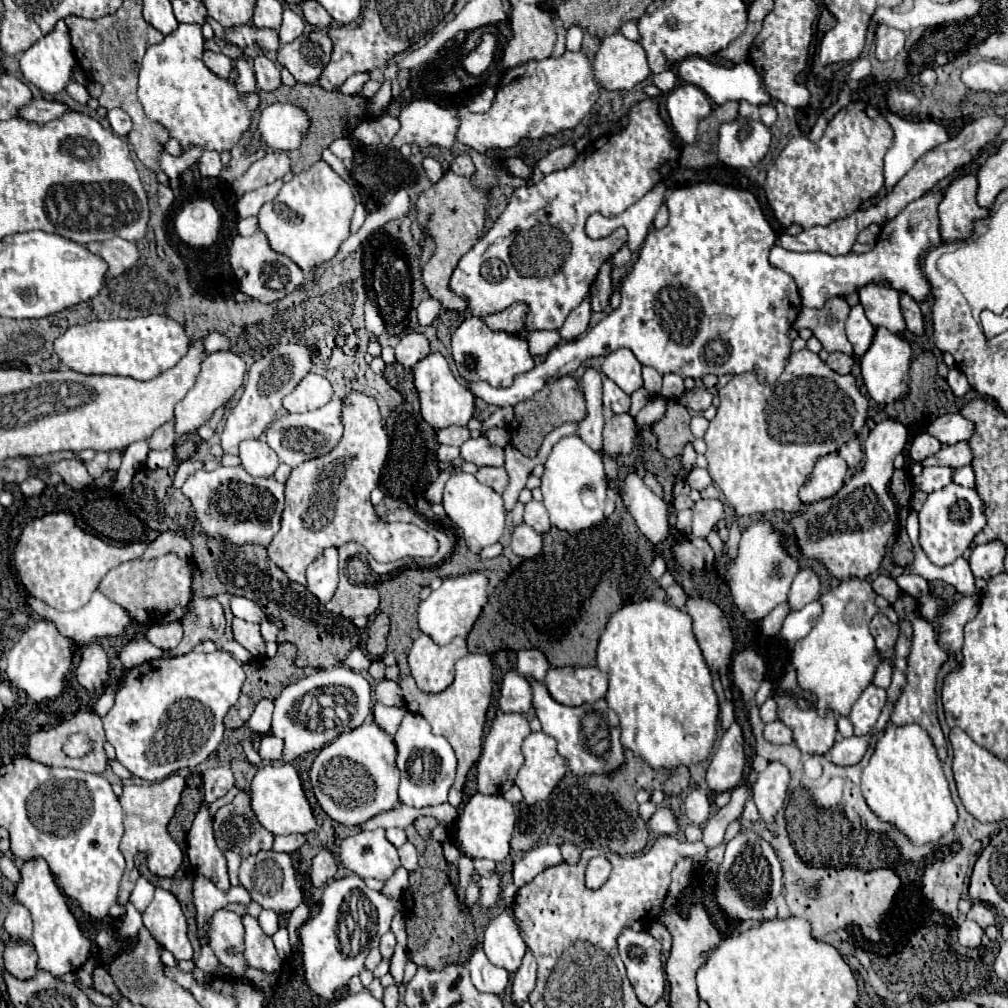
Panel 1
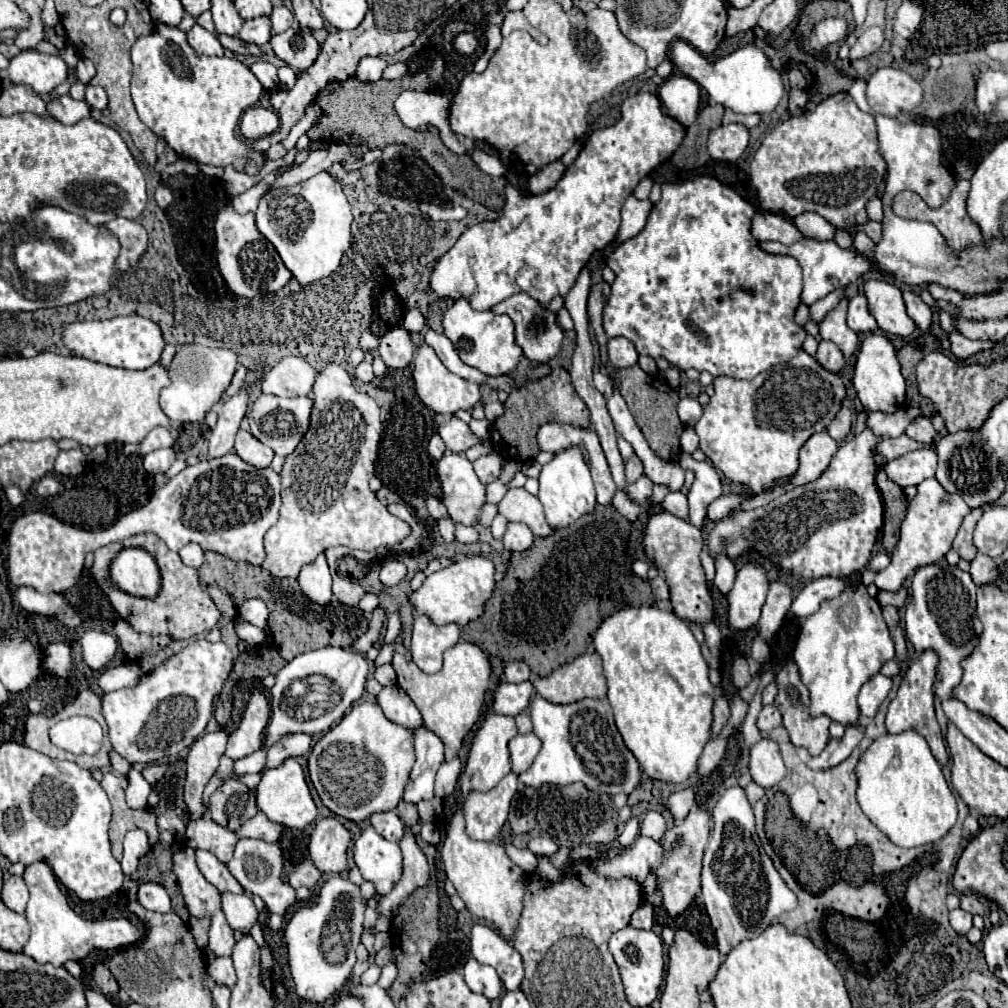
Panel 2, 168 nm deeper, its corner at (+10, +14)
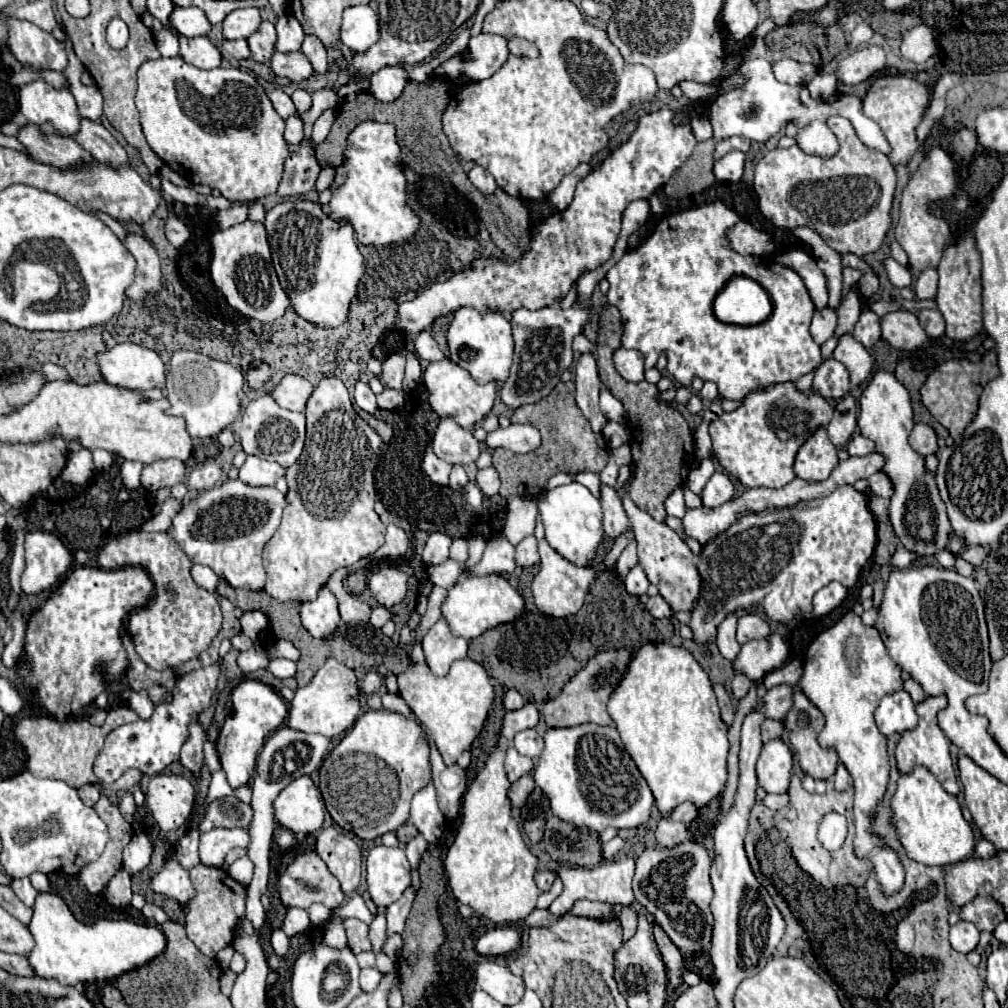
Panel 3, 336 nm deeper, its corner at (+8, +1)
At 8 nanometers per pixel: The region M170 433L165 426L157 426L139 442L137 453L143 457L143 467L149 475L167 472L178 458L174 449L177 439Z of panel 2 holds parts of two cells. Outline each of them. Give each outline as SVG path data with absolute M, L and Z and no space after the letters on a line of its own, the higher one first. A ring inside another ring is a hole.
M157 426L157 428L152 429L150 433L146 435L146 438L139 442L138 452L141 457L144 457L152 450L157 450L157 448L175 447L177 439L172 437L171 432L165 426Z
M173 447L157 448L143 457L143 467L149 475L165 473L178 456Z

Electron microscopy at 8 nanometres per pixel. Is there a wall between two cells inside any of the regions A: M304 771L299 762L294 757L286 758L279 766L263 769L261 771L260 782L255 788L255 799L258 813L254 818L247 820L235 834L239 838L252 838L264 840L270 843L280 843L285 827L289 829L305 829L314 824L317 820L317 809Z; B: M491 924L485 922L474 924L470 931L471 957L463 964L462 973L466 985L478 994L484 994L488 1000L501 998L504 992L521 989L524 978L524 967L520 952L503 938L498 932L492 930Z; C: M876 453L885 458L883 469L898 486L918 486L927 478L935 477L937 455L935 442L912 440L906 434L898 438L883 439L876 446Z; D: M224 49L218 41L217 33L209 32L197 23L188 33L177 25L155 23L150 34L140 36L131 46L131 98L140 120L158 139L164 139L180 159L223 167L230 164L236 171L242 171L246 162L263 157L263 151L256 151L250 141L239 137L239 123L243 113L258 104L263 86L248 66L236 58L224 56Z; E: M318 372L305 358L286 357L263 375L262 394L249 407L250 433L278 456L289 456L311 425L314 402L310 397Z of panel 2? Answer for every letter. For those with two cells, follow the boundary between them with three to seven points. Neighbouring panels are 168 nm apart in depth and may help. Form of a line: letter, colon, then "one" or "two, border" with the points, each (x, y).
A: two, border (259, 811), (271, 821), (283, 828)
B: two, border (471, 957), (475, 957), (494, 968), (504, 991)
C: two, border (934, 449), (914, 449), (887, 461)
D: two, border (187, 33), (186, 40), (199, 53), (219, 57), (223, 55)
E: two, border (262, 393), (283, 397), (309, 396)

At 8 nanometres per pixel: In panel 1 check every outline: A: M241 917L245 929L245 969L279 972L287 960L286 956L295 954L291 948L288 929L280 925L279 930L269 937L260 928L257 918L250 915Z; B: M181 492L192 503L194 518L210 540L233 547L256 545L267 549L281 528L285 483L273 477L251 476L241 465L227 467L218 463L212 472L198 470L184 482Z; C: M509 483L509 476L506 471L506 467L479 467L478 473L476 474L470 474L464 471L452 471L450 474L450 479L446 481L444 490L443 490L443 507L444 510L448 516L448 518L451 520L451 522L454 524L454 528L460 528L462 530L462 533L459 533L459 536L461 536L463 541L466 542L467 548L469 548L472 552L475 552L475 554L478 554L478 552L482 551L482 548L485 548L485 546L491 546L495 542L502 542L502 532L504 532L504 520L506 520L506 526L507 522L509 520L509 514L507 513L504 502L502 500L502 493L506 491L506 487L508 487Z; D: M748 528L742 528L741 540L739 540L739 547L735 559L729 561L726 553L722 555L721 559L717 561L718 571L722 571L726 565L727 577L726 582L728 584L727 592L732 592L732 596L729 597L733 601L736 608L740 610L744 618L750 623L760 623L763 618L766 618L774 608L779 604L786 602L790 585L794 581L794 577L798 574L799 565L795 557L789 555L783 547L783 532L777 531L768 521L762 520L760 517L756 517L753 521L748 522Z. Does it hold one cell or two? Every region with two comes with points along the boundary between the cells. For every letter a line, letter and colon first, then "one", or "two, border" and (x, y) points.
A: two, border (271, 937), (275, 951), (285, 960)
B: one
C: two, border (475, 474), (475, 477), (481, 483), (491, 487), (500, 495)
D: one

